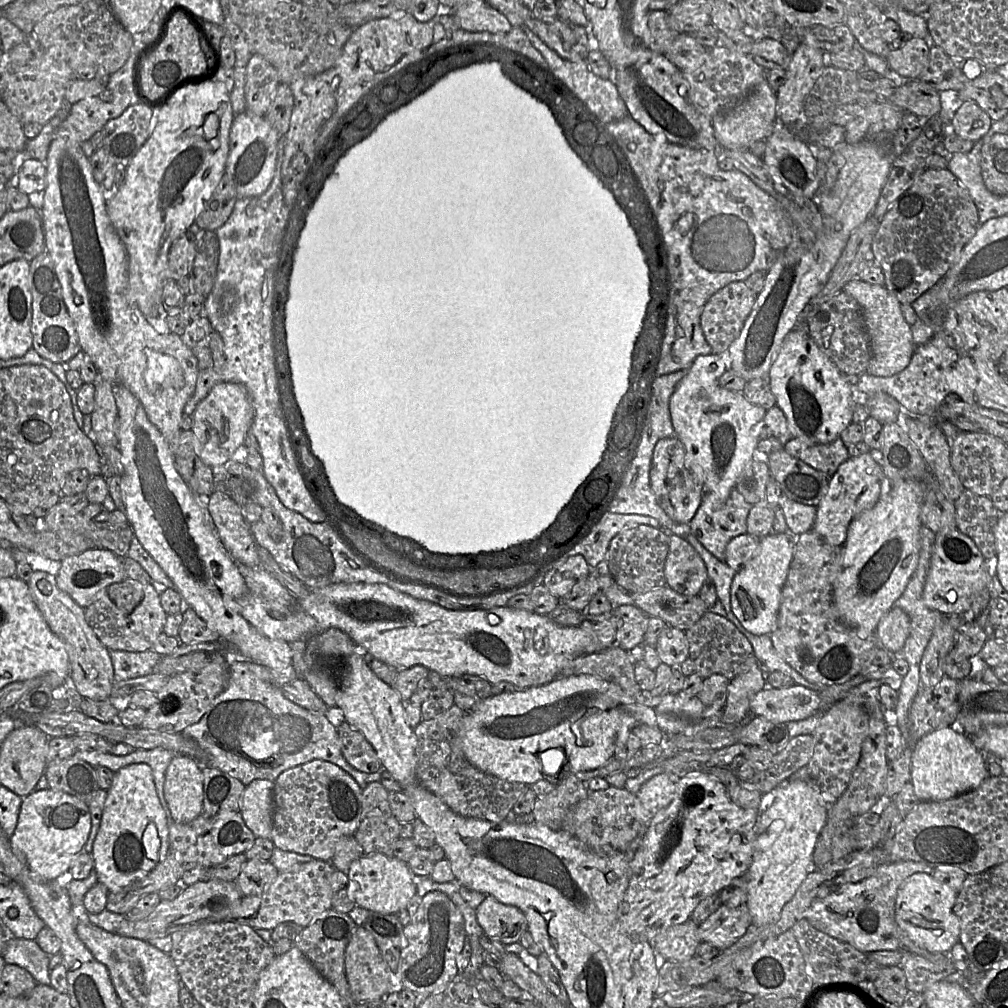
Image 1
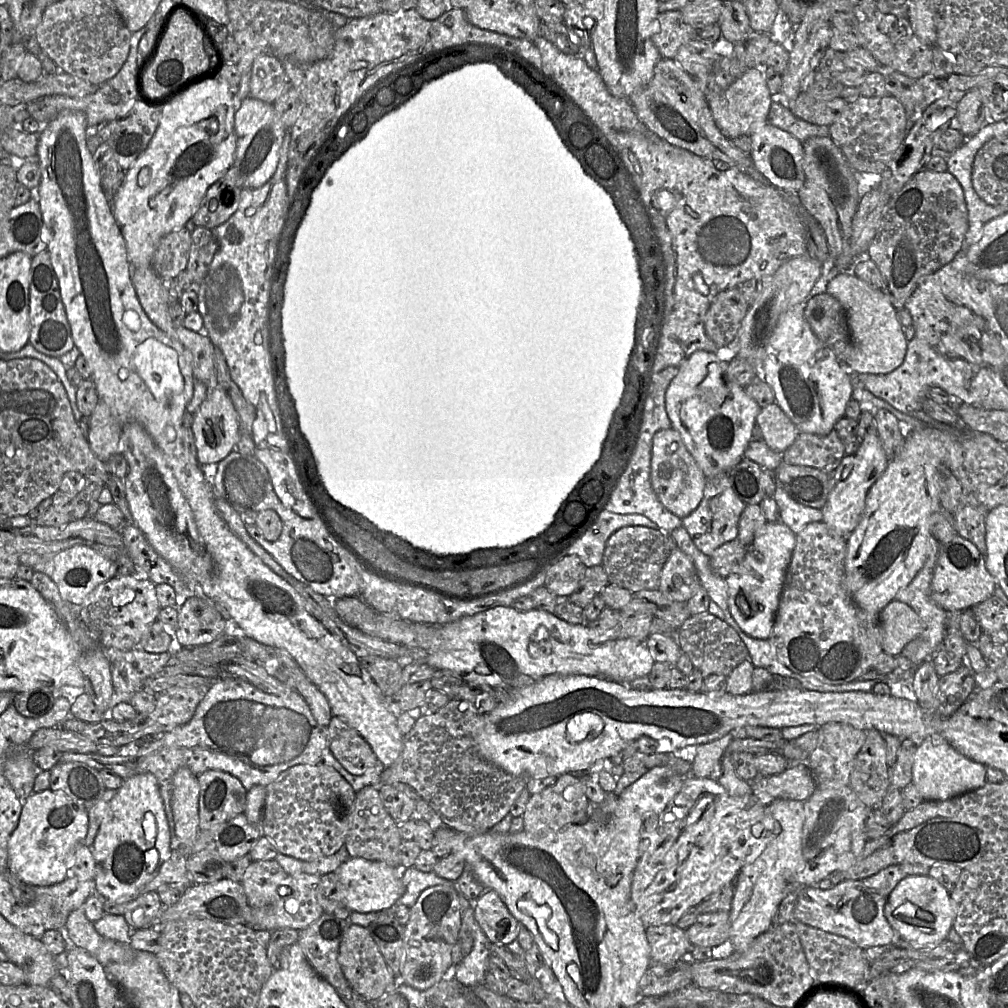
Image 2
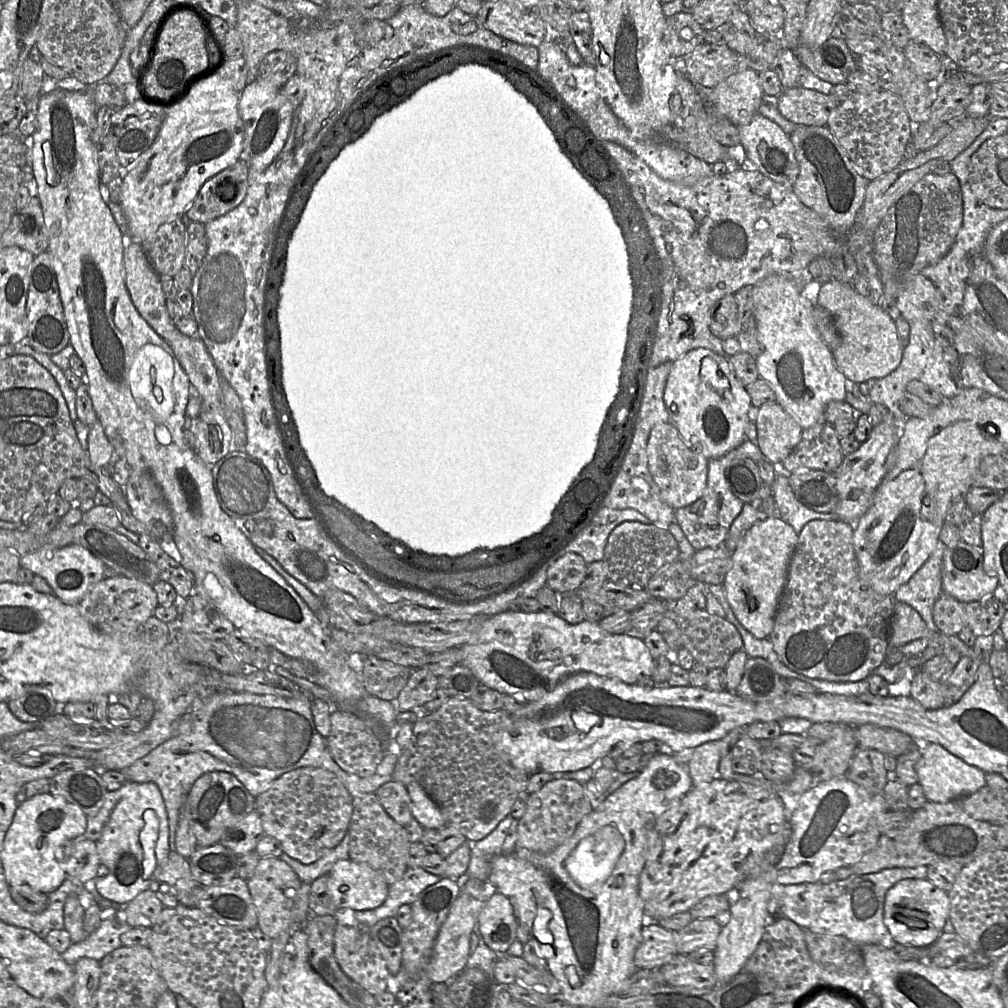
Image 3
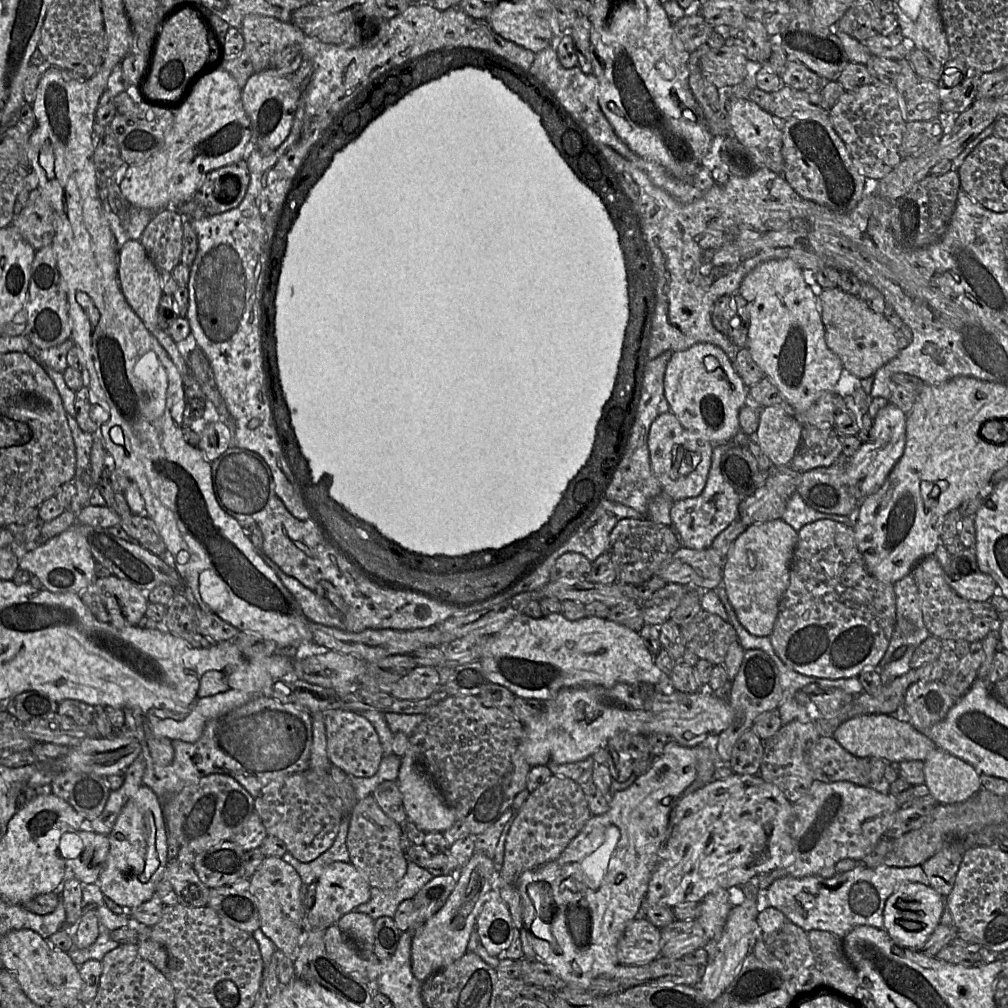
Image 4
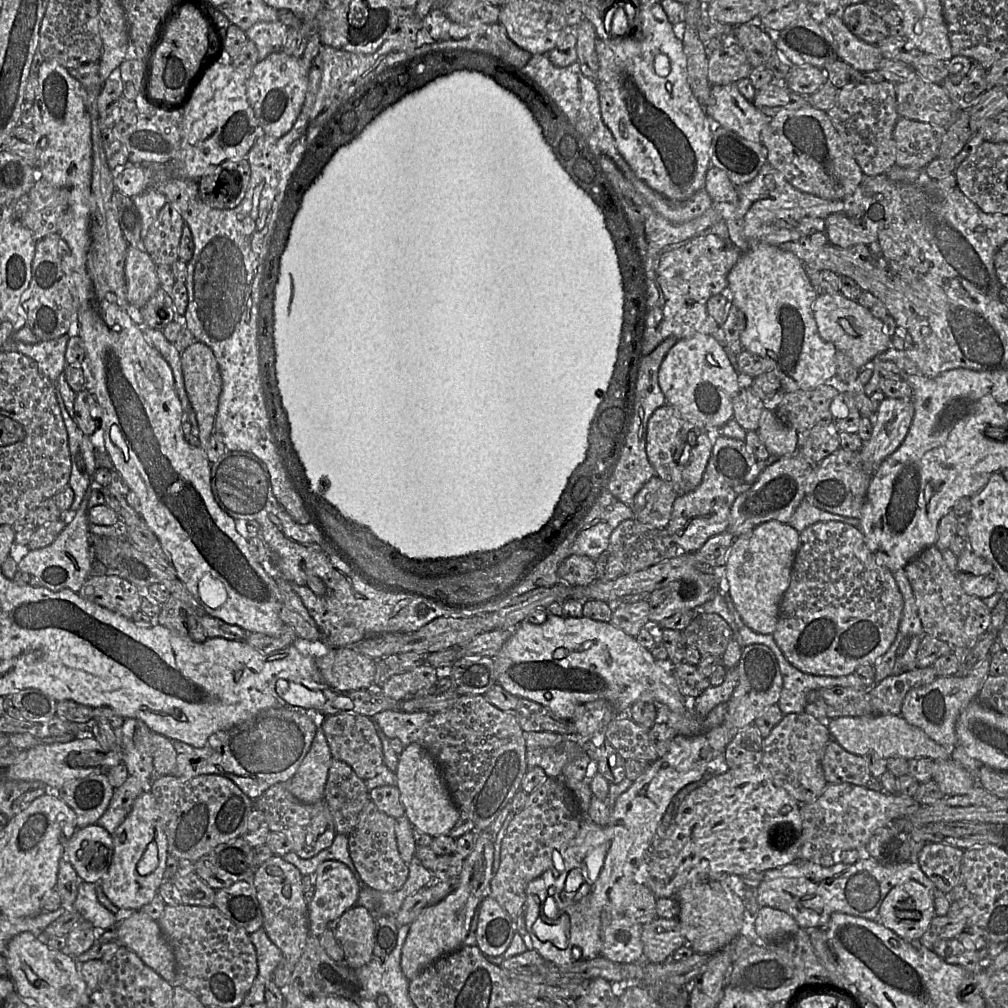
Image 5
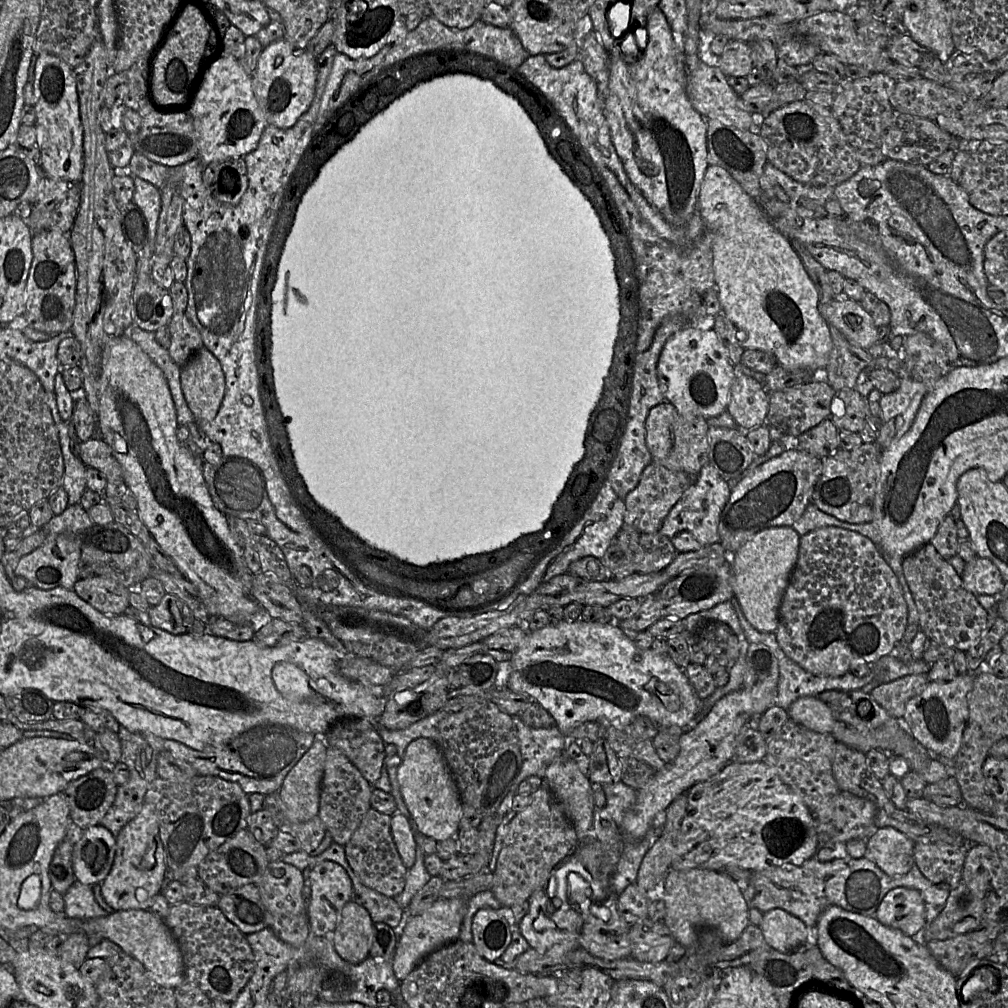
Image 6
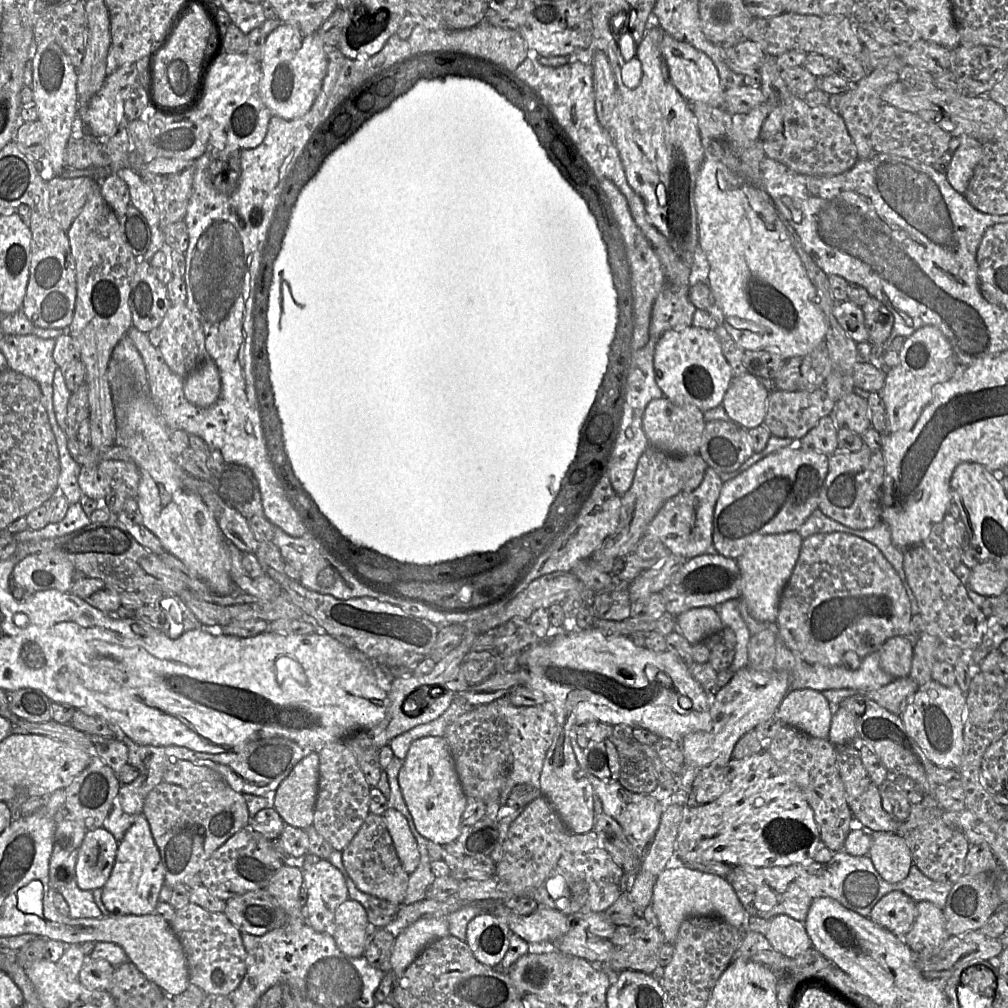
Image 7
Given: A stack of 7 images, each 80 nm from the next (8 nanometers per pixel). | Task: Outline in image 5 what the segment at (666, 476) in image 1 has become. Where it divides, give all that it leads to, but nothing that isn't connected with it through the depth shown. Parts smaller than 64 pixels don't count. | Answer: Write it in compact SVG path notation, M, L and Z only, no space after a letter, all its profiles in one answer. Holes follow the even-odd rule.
M668 403L657 408L648 421L646 452L656 475L670 483L679 494L694 490L702 481L710 459L714 430L685 421Z

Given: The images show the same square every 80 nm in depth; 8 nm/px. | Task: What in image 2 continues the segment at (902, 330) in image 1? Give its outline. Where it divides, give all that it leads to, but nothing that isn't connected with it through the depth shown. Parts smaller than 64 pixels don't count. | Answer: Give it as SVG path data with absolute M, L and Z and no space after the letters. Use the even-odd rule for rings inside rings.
M841 272L828 284L826 293L835 297L843 307L852 342L852 357L849 359L848 370L851 374L886 375L897 369L904 361L907 344L903 328L897 319L897 310L880 289L871 287L860 280L852 272Z

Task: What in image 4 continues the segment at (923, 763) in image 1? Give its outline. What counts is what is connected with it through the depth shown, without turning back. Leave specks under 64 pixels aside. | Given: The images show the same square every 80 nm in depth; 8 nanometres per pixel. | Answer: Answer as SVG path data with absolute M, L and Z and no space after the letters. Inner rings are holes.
M938 747L924 763L924 784L938 804L964 802L982 789L980 773L972 765Z

